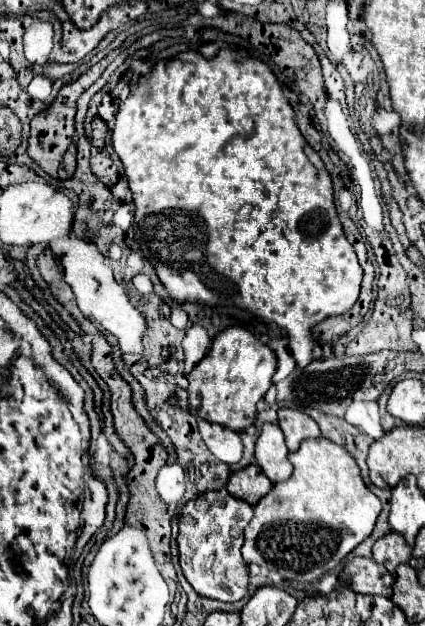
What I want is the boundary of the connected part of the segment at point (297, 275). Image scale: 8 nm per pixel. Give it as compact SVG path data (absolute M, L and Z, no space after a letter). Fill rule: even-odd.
M222 48L214 58L204 58L200 52L182 52L176 58L160 60L150 74L132 86L128 98L120 104L116 126L112 130L112 146L118 158L124 164L130 190L134 196L134 240L140 244L144 258L154 264L158 278L164 282L168 294L176 302L200 302L204 306L216 304L236 304L238 308L246 308L256 316L276 322L280 328L288 332L288 346L296 364L302 368L312 360L312 326L318 322L340 316L348 312L358 296L360 296L360 282L362 282L362 268L358 264L354 246L346 240L342 232L342 224L338 220L334 194L332 194L332 180L326 172L324 164L320 162L316 151L308 146L304 136L298 130L294 120L292 106L282 96L282 86L276 74L270 70L268 64L256 58L238 58L232 50Z

